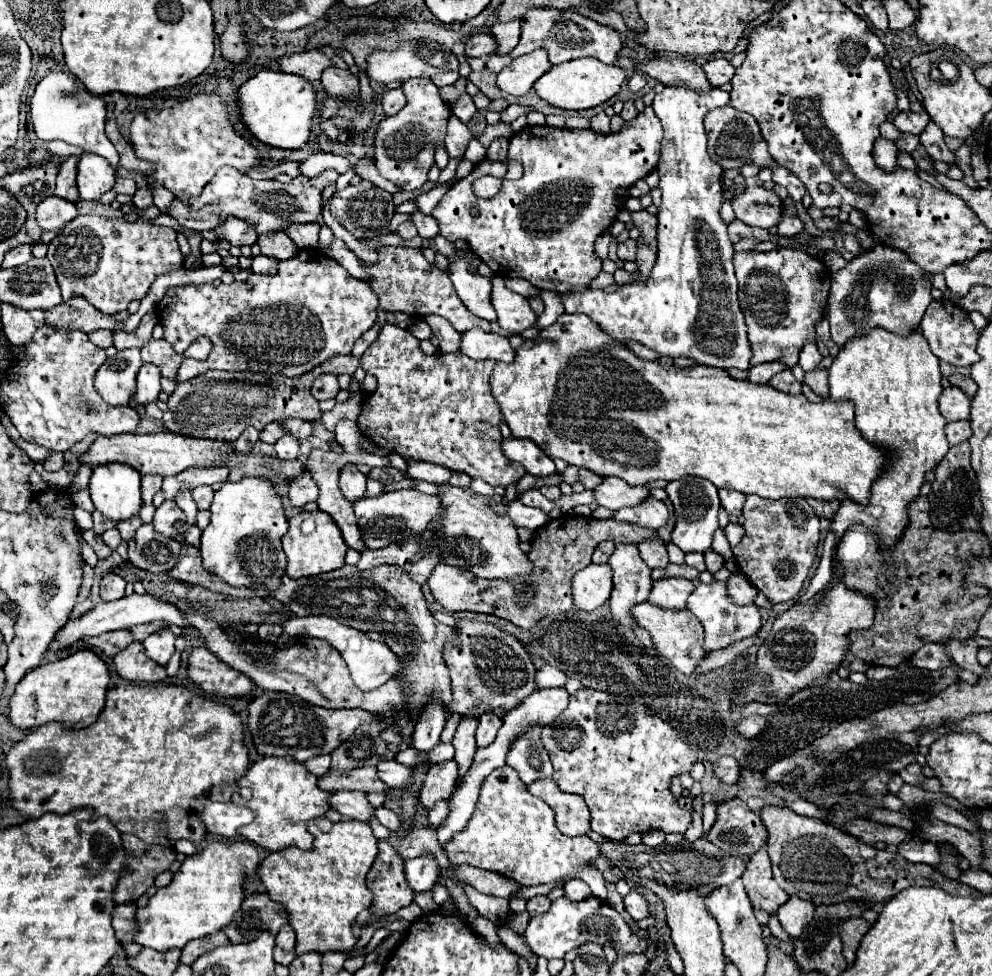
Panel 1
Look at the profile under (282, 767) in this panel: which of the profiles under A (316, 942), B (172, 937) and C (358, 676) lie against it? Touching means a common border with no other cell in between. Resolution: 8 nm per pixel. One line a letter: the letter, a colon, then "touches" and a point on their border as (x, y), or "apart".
A: touches (311, 835)
B: touches (248, 841)
C: apart

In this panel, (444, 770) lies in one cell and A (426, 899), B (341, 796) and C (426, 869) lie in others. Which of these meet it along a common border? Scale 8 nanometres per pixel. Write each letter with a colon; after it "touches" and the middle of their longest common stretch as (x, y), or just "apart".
A: apart
B: apart
C: apart

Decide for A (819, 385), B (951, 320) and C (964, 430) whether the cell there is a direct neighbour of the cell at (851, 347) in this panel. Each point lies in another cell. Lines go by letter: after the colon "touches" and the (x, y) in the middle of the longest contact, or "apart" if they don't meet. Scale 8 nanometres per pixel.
A: touches (827, 378)
B: touches (928, 345)
C: touches (945, 435)

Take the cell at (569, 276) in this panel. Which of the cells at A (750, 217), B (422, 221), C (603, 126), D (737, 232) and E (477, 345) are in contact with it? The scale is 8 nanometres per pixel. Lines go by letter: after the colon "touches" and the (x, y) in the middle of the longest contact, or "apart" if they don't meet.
A: apart
B: touches (437, 223)
C: touches (598, 131)
D: apart
E: apart

